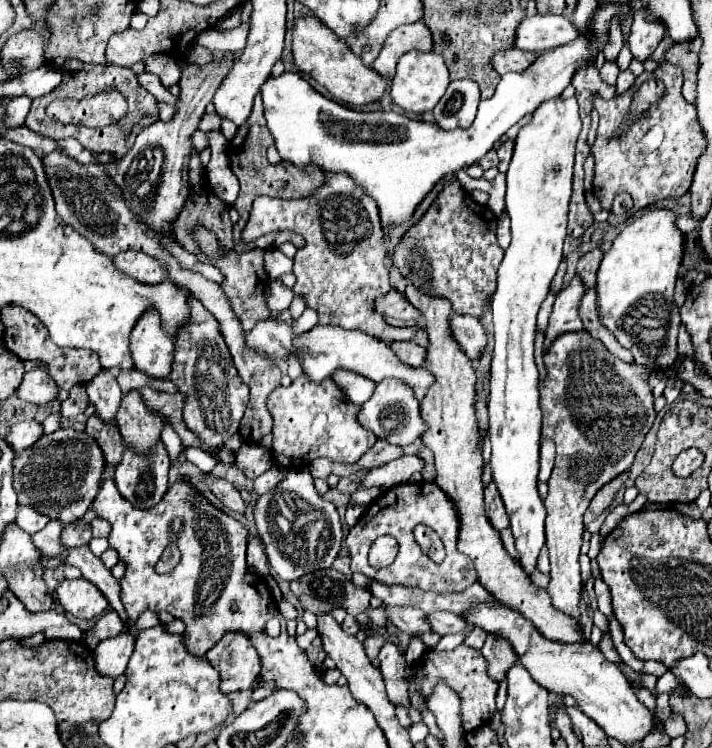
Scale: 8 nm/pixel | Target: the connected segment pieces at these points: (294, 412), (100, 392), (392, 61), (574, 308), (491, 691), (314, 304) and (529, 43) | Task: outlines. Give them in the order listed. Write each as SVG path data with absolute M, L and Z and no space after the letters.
M302 374L288 388L278 386L268 396L266 406L274 420L272 454L274 458L284 456L278 458L278 462L284 460L288 462L286 466L292 468L308 466L312 460L322 456L342 464L354 464L376 442L374 432L364 430L356 422L360 406L352 404L332 378L326 378L326 382L310 382L310 378Z
M118 368L100 370L100 374L92 382L86 384L90 404L94 406L94 414L104 422L112 422L116 418L116 412L120 406L122 390L116 382L118 372L120 372Z
M424 22L406 24L406 26L392 30L388 34L378 58L374 60L372 68L380 76L392 80L394 72L396 72L398 58L410 50L418 50L418 52L430 52L432 50L432 36L430 36L430 30L426 28Z
M574 278L568 288L564 288L554 302L546 332L544 332L544 352L550 348L554 338L566 332L580 332L582 330L582 320L578 316L578 304L584 294L584 284L580 278Z
M466 644L458 646L456 650L450 652L434 652L434 650L426 650L418 662L424 668L424 682L420 686L420 694L424 696L424 700L430 698L430 694L434 692L434 688L440 682L446 682L446 686L450 686L462 702L462 730L464 732L472 732L480 726L486 726L496 710L496 692L498 692L498 684L486 674L486 660L482 658L480 650L472 650Z
M326 174L322 186L306 198L300 198L300 200L280 200L280 198L270 198L270 196L256 198L250 220L244 228L244 240L250 242L270 232L284 230L292 230L306 240L304 248L300 248L294 256L296 284L292 290L294 294L304 298L308 308L318 310L320 326L332 324L344 330L360 330L382 342L414 338L416 326L392 328L384 322L380 314L374 312L374 298L384 296L390 290L390 280L388 280L388 268L384 266L384 230L380 230L378 206L368 194L362 194L362 186L358 186L352 178L346 178L344 174Z
M532 16L524 18L518 24L518 34L514 34L514 48L530 50L530 52L544 52L558 48L570 40L574 40L576 28L568 22L566 16Z

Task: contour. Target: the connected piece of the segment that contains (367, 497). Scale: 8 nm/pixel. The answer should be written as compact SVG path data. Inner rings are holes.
M372 486L372 488L360 488L360 490L356 490L354 494L352 494L352 498L350 498L350 502L354 502L354 504L364 504L364 506L368 506L372 500L376 500L382 492L384 492L386 488L384 486Z

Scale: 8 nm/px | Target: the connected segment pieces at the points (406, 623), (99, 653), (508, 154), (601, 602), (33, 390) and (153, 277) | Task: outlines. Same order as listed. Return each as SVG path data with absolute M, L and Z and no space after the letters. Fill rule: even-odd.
M390 606L386 608L386 618L392 622L400 632L410 632L410 634L424 634L430 630L430 624L424 620L424 614L418 612L418 608L406 606Z
M122 632L120 636L102 642L94 650L96 670L100 674L112 676L112 678L124 674L128 660L132 656L132 650L134 650L134 634L130 634L130 632Z
M506 140L506 142L498 148L498 160L500 160L498 170L500 170L502 174L508 170L508 162L510 162L510 158L512 158L512 150L514 150L514 140Z
M596 578L596 580L594 580L594 590L596 590L596 598L598 598L598 608L600 608L600 612L610 620L610 616L612 616L610 590L608 590L608 586L602 582L602 578Z
M30 370L24 374L24 380L18 388L18 398L42 406L50 404L52 400L58 398L58 384L44 372L44 370Z
M138 250L120 252L118 256L114 256L114 266L142 284L158 284L166 280L166 270L160 266L160 262L154 262L154 258Z

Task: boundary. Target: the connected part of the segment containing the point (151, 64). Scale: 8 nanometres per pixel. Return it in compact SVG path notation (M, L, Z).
M166 54L144 56L144 58L142 58L142 64L144 64L144 72L158 74L160 82L162 82L166 88L178 84L178 80L180 80L180 66L176 64L174 58L166 56Z

